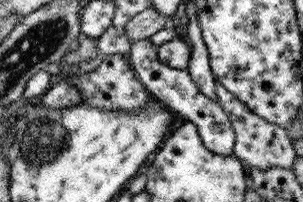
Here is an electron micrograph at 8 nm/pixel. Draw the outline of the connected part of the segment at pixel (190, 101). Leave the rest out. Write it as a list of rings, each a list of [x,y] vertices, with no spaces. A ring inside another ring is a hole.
[[[150,37],[132,42],[129,54],[130,64],[139,81],[146,87],[150,95],[155,95],[174,113],[181,115],[181,117],[197,126],[198,134],[201,136],[205,148],[215,154],[233,156],[235,132],[221,102],[218,99],[211,99],[208,95],[203,95],[201,90],[195,85],[191,74],[184,74],[180,69],[161,63],[156,49],[157,47],[152,45]]]

